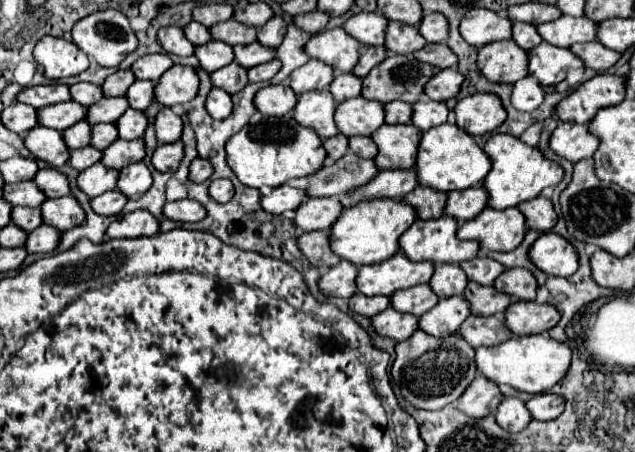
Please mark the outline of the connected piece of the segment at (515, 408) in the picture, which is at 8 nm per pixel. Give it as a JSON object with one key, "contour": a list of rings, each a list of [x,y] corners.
{"contour":[[[517,397],[511,399],[503,399],[501,405],[497,407],[497,423],[499,427],[503,427],[509,433],[519,433],[523,431],[529,423],[531,423],[531,413],[525,407],[525,403]]]}

